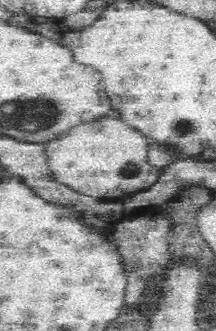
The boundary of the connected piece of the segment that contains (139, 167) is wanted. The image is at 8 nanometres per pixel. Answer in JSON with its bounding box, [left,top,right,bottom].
[47,115,162,203]

